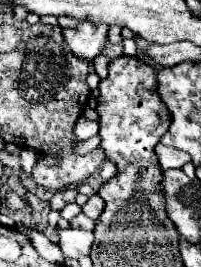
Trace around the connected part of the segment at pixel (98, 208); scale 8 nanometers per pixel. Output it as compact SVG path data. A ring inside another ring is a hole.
M94 193L88 199L88 203L82 207L82 213L88 215L88 217L92 217L92 219L98 219L100 213L102 213L102 209L104 209L104 201L102 201L102 197L98 193Z

